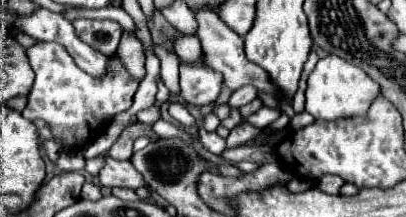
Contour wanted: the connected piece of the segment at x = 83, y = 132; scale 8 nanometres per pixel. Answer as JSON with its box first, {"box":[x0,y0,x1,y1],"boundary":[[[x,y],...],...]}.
{"box":[22,43,138,149],"boundary":[[[36,43],[26,49],[30,67],[36,73],[34,87],[28,93],[28,105],[22,117],[34,121],[42,119],[54,133],[54,139],[64,149],[82,149],[92,143],[114,117],[132,107],[132,97],[138,89],[138,79],[134,79],[118,55],[112,55],[108,69],[102,77],[92,77],[76,67],[74,59],[58,43]]]}

